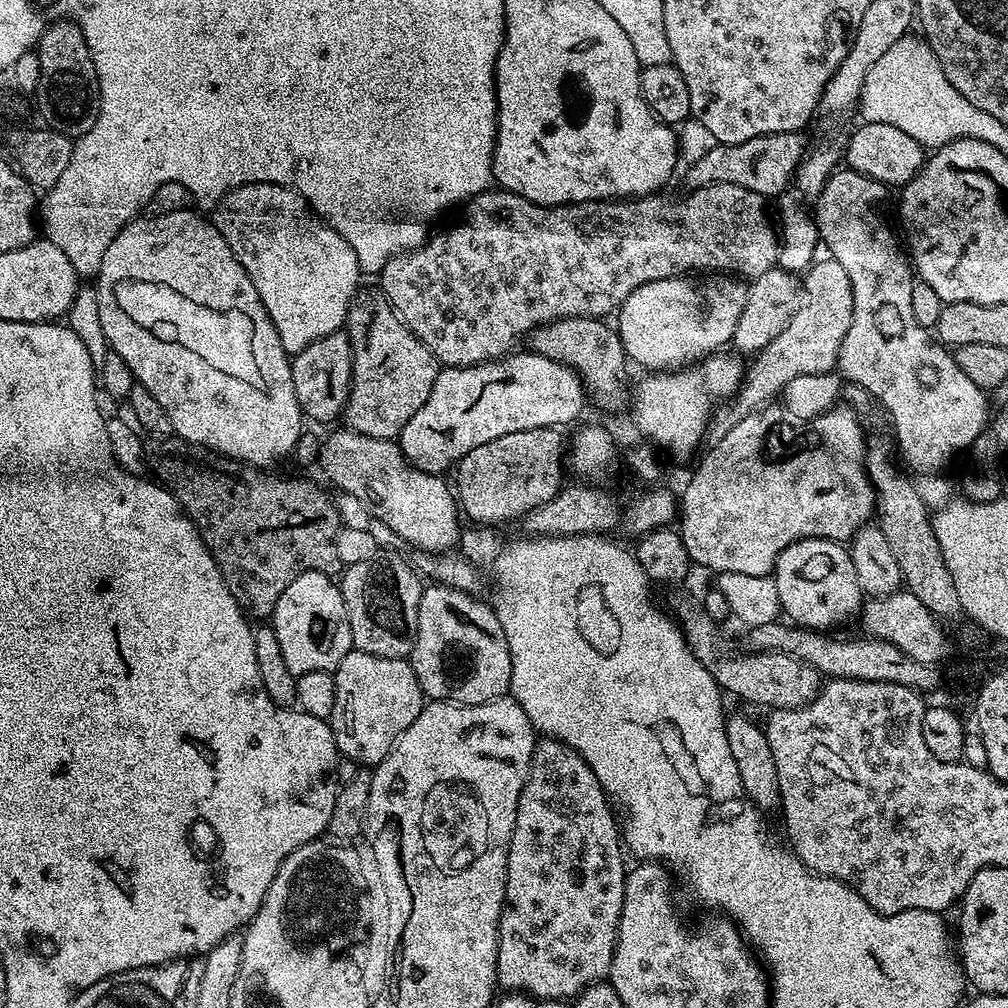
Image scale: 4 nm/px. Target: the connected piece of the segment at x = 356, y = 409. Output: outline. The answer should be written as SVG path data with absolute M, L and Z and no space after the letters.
M357 291L351 306L348 307L346 331L352 343L352 390L348 403L344 406L342 420L348 423L345 425L351 431L363 436L396 440L400 431L406 426L406 422L410 422L410 418L414 418L414 414L422 410L426 398L430 398L441 365L435 354L398 319L395 310L388 305L388 299L383 292L364 291Z

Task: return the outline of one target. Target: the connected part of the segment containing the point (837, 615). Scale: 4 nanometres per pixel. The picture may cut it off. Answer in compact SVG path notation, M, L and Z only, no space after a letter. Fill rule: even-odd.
M795 540L776 560L774 579L783 615L805 630L828 630L824 628L832 628L852 615L853 619L866 600L859 588L849 549L834 540Z

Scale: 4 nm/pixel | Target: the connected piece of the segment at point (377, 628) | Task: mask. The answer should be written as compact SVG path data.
M384 550L366 562L354 562L343 569L344 577L339 577L340 593L348 611L348 621L352 627L352 647L357 652L369 652L382 658L402 660L411 657L418 630L418 602L422 583L416 572L399 556L396 550Z

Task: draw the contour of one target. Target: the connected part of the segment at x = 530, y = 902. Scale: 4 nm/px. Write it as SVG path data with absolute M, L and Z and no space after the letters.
M551 738L537 739L536 748L532 751L532 760L528 764L528 777L522 786L522 794L518 798L518 810L516 811L516 825L508 851L508 881L506 882L506 907L500 915L500 949L498 950L498 962L496 963L496 978L499 987L504 990L520 990L537 998L567 1001L566 998L575 998L588 987L603 981L607 977L612 965L612 955L616 949L616 927L622 914L622 898L624 897L624 856L622 851L622 832L618 827L618 820L612 817L608 809L609 797L601 788L594 770L584 759L570 746L561 740Z

